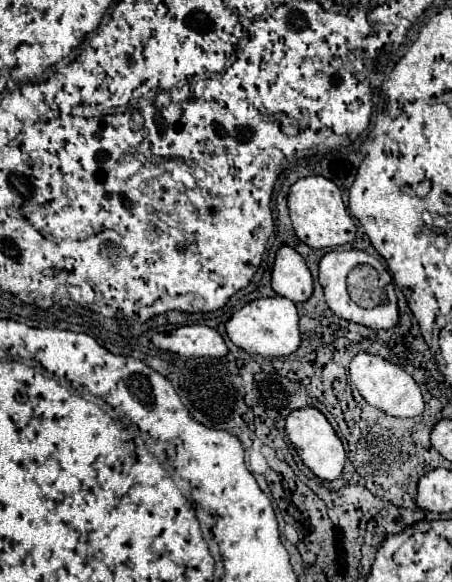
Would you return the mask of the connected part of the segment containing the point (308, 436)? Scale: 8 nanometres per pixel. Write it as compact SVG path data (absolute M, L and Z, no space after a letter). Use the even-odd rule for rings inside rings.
M305 407L305 409L295 409L287 415L285 419L285 431L287 437L291 441L291 445L297 449L299 457L303 459L303 463L319 477L319 479L337 479L343 471L345 465L345 449L341 439L337 437L335 429L331 427L331 423L327 421L327 417L315 409L315 407Z

